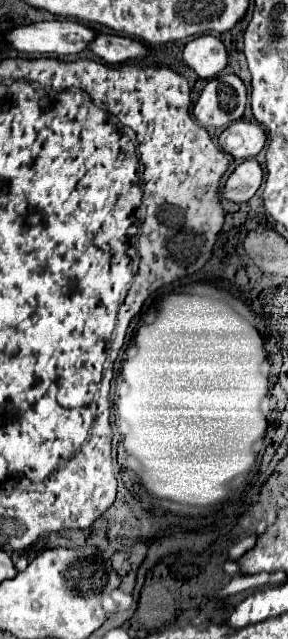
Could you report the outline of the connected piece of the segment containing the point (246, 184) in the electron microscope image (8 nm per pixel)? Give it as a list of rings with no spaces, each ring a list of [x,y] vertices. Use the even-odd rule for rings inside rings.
[[[245,160],[229,174],[221,194],[231,202],[247,202],[261,186],[261,180],[263,170],[257,160]]]

